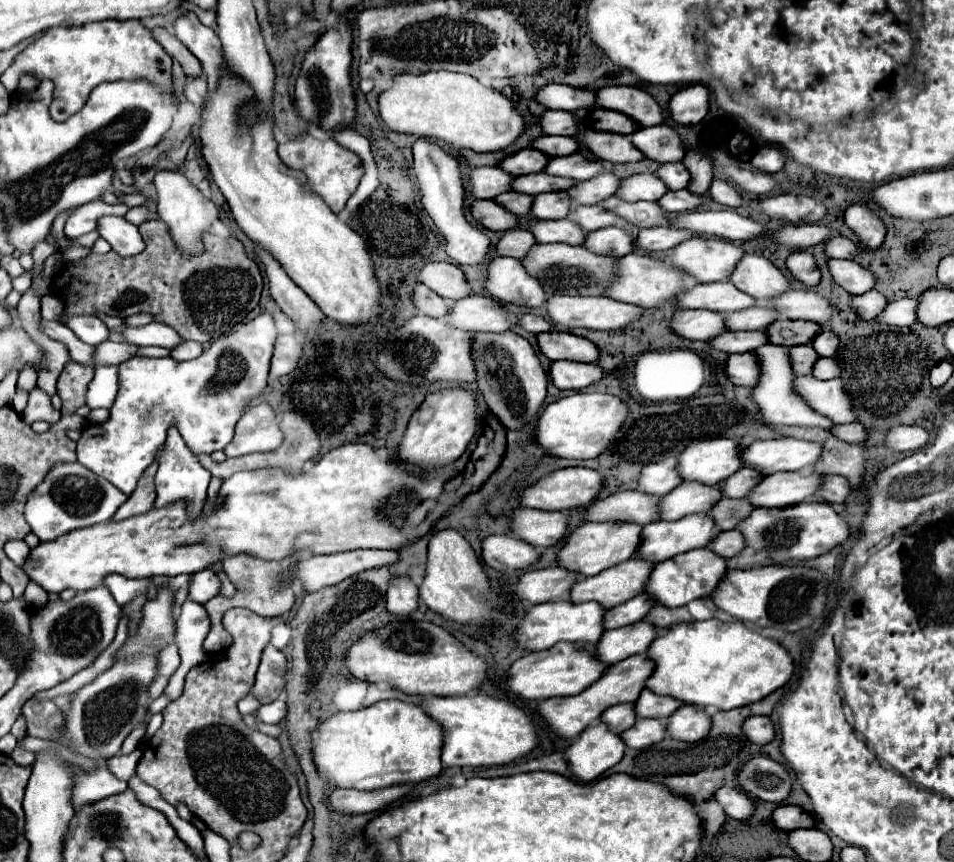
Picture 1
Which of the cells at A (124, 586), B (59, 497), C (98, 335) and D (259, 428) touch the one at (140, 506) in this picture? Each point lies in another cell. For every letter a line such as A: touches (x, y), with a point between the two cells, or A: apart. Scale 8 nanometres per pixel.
A: apart
B: touches (119, 506)
C: apart
D: apart

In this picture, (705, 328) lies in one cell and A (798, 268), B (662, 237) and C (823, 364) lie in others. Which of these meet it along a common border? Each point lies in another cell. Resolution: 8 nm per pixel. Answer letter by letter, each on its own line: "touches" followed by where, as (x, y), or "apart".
A: apart
B: apart
C: apart

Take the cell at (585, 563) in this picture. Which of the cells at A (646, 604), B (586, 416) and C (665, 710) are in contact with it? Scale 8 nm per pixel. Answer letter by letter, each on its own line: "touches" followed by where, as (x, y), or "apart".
A: apart
B: apart
C: apart

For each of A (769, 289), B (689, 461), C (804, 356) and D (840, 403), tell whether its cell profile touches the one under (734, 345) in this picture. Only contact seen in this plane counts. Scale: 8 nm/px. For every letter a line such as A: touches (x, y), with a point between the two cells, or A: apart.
A: apart
B: apart
C: apart
D: apart

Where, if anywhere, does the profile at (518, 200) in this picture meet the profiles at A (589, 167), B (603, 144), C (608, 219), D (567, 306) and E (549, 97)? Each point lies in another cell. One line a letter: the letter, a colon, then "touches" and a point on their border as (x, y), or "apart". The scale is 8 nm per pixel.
A: apart
B: apart
C: apart
D: apart
E: apart

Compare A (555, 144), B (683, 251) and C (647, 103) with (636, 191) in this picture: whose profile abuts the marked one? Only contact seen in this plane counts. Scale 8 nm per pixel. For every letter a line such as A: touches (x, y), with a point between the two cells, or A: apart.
A: apart
B: apart
C: apart

